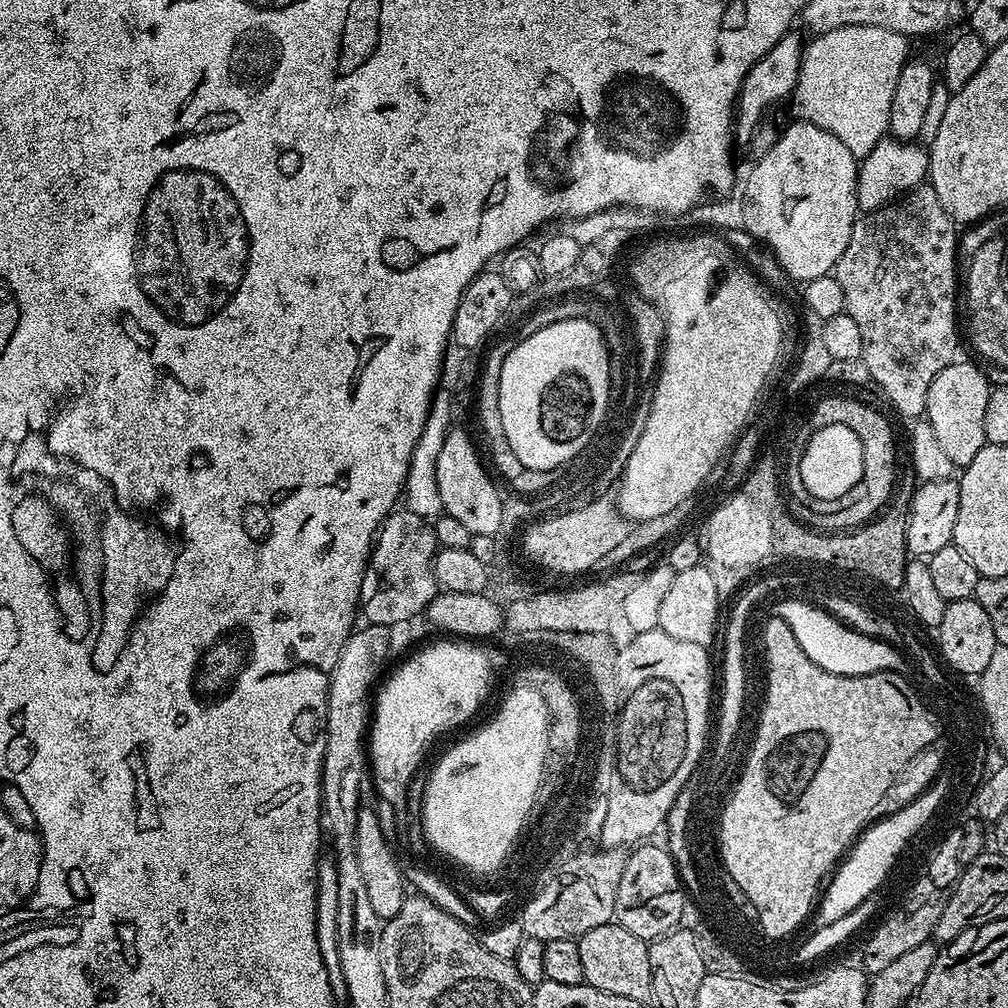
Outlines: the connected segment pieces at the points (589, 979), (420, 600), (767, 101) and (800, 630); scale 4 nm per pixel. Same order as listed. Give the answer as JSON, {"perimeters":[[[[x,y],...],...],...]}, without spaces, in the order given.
{"perimeters":[[[[615,922],[594,926],[594,930],[579,937],[578,951],[582,954],[584,983],[606,994],[622,994],[622,998],[630,998],[641,1006],[652,1000],[648,944],[642,938],[630,934],[630,930]]],[[[407,510],[393,511],[381,524],[372,545],[370,572],[376,575],[376,581],[373,584],[371,581],[370,591],[363,597],[363,619],[370,624],[395,626],[415,616],[423,617],[430,602],[438,595],[437,551],[436,529],[429,521]]],[[[795,34],[783,36],[746,74],[739,94],[736,95],[734,109],[734,136],[737,141],[748,142],[755,135],[767,114],[768,108],[775,106],[779,100],[787,101],[800,77],[800,67],[804,62],[805,49]]],[[[796,602],[779,603],[775,605],[776,614],[782,618],[790,630],[794,633],[794,638],[797,638],[798,644],[805,651],[806,656],[810,658],[815,665],[822,667],[828,673],[842,674],[843,676],[865,676],[868,673],[876,672],[896,672],[899,674],[907,671],[908,660],[905,659],[889,641],[880,641],[876,638],[872,638],[869,633],[859,632],[853,630],[848,624],[841,622],[837,617],[831,615],[826,618],[824,614],[808,608],[808,606],[802,606],[802,604],[796,604]]]]}

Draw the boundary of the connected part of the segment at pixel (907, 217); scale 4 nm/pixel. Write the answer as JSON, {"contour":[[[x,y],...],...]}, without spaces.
{"contour":[[[925,182],[904,193],[899,200],[884,205],[882,208],[875,208],[870,213],[861,215],[856,221],[854,230],[850,234],[850,242],[846,242],[846,250],[842,250],[842,258],[838,258],[834,269],[834,275],[838,286],[842,286],[844,295],[844,311],[850,318],[854,318],[858,331],[862,333],[862,354],[871,376],[871,383],[877,384],[884,391],[884,396],[907,418],[920,418],[925,415],[924,407],[930,390],[930,382],[946,370],[956,359],[956,347],[960,344],[960,332],[956,329],[956,304],[958,308],[958,232],[956,236],[957,221],[953,220],[950,214],[938,202],[938,194],[933,190],[931,183]]]}

